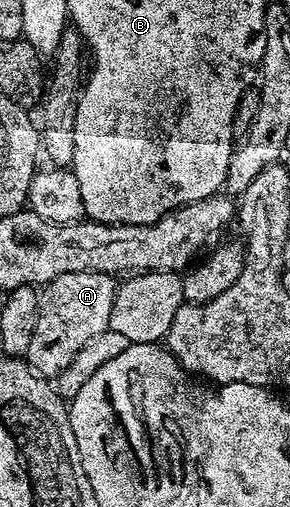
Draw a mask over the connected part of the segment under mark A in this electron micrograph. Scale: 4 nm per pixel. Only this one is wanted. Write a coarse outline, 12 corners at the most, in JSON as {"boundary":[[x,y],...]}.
{"boundary":[[109,272],[60,274],[41,285],[24,357],[59,377],[110,330]]}

